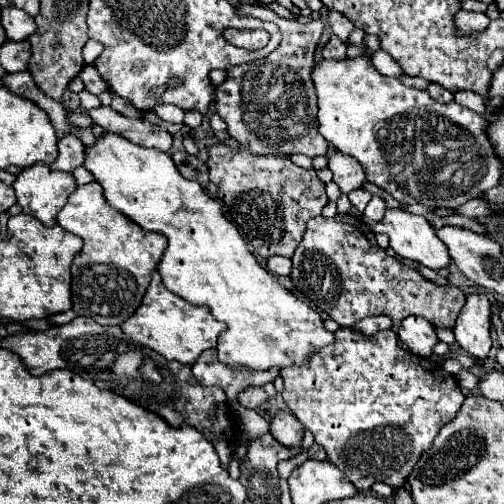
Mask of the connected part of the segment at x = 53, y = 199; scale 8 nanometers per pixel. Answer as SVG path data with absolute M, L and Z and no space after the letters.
M31 166L17 174L13 188L17 204L25 214L41 220L45 226L55 226L57 214L75 192L77 182L71 172L57 172L49 166Z

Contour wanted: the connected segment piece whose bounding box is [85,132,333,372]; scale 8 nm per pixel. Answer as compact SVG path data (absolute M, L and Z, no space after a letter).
M107 132L101 140L95 142L93 148L87 148L85 168L101 182L105 190L107 202L137 222L143 230L159 232L167 236L169 248L161 256L159 274L163 284L173 294L185 298L191 304L207 306L215 320L225 322L227 330L221 332L217 342L217 356L219 362L227 364L229 368L247 368L253 372L271 370L271 368L287 368L291 364L305 364L311 360L315 352L323 346L333 342L333 334L325 330L319 312L315 312L309 304L301 302L293 296L285 286L277 282L273 274L265 270L253 256L253 252L245 246L239 230L225 218L223 208L217 200L205 194L205 190L197 182L189 182L181 178L169 154L153 148L137 146L123 136Z

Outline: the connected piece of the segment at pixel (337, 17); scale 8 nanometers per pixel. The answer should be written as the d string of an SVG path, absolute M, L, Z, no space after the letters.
M334 10L329 11L328 21L333 33L343 41L347 40L350 32L355 29L354 24L349 19Z

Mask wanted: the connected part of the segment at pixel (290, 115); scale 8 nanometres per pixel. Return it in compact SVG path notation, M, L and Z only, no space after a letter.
M245 4L239 8L239 14L277 24L283 40L263 60L229 70L227 80L217 86L215 108L217 114L227 122L227 132L257 156L287 158L291 154L305 154L315 158L319 154L327 154L329 144L319 134L317 94L311 78L315 68L315 48L325 30L323 20L317 18L309 24L299 24L279 18L271 8L259 4Z

